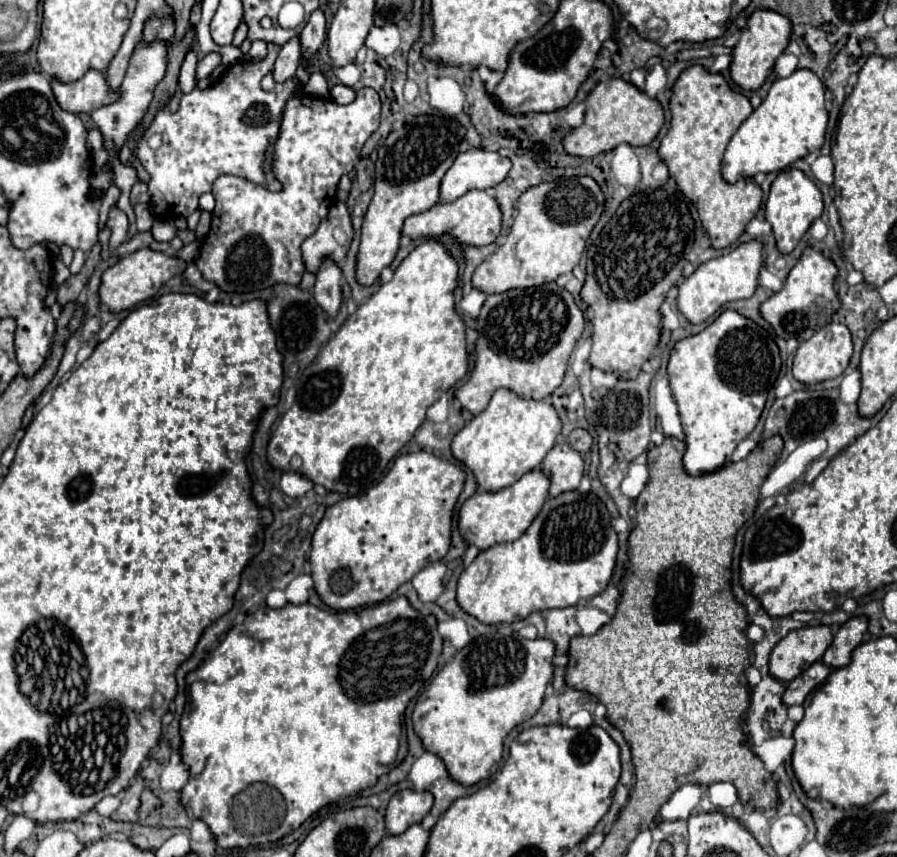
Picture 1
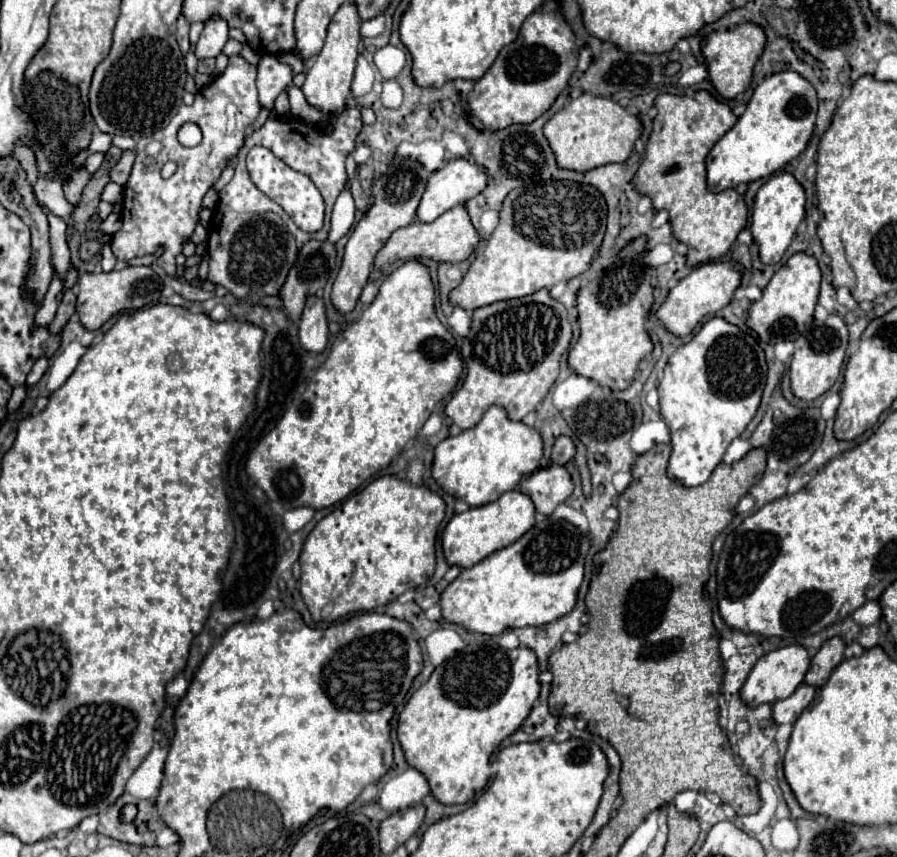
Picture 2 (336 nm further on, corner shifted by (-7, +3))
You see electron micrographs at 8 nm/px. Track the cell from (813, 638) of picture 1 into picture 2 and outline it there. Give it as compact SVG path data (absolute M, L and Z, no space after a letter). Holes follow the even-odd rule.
M799 645L775 649L767 655L759 657L759 661L753 665L745 685L741 687L741 701L749 707L757 707L761 703L773 703L773 701L779 701L779 699L787 699L791 693L795 693L797 685L803 683L807 669L809 669L807 649L803 649Z

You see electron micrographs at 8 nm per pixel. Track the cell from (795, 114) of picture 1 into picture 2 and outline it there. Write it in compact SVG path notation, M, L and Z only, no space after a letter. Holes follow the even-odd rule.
M783 71L783 73L775 73L771 77L767 77L763 83L759 83L747 103L745 113L737 119L737 123L733 125L731 131L727 131L709 151L707 155L707 187L713 193L731 189L739 183L751 183L763 177L773 175L777 169L785 167L789 161L793 161L799 153L805 151L811 135L813 135L813 127L815 127L815 115L817 115L817 95L813 85L803 79L801 75L793 73L793 71Z

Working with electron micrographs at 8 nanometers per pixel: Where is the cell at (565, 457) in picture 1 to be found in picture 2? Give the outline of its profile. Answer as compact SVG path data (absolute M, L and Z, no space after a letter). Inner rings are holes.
M549 465L525 475L519 483L519 491L531 497L535 511L547 515L573 493L573 481L565 467Z

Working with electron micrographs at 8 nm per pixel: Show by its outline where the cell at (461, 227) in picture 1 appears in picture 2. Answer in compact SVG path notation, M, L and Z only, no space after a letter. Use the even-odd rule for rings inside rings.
M457 205L449 211L445 211L443 215L439 215L433 223L419 223L413 221L407 227L397 229L389 241L383 245L383 249L375 255L375 269L383 267L385 263L393 263L397 259L433 259L435 263L459 263L465 261L475 245L479 243L479 235L475 231L475 227L471 225L469 213L465 209L465 205Z

